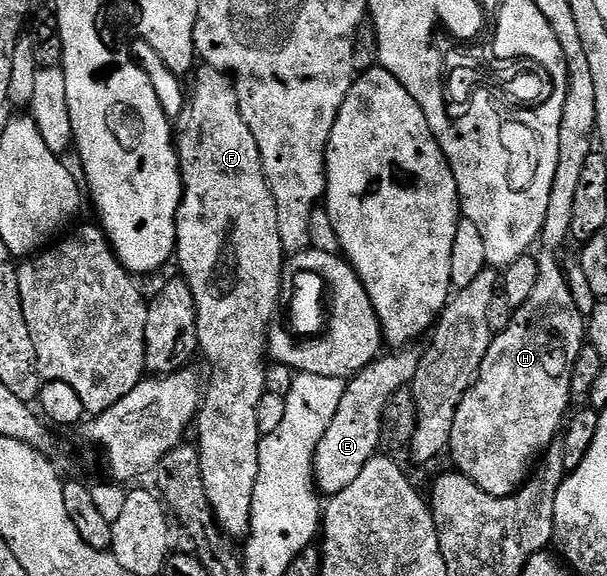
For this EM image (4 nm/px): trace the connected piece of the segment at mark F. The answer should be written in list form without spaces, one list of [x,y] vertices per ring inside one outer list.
[[[201,63],[195,69],[192,80],[192,97],[184,108],[184,113],[174,120],[174,143],[176,145],[176,157],[180,159],[180,183],[182,191],[180,194],[180,205],[176,211],[176,251],[174,253],[175,263],[180,263],[179,275],[190,286],[190,294],[194,296],[196,307],[196,325],[198,326],[198,349],[199,355],[208,359],[212,367],[212,381],[207,381],[202,392],[200,410],[194,421],[194,432],[200,435],[198,447],[200,449],[200,461],[202,462],[202,478],[206,482],[206,496],[210,498],[210,506],[214,510],[216,520],[221,528],[233,538],[243,537],[248,531],[248,524],[251,522],[250,506],[254,498],[254,482],[258,478],[258,450],[262,433],[260,430],[260,419],[258,410],[264,397],[268,384],[268,368],[264,365],[264,356],[269,355],[268,343],[270,334],[268,327],[273,327],[274,321],[280,312],[280,302],[284,291],[284,270],[286,267],[286,253],[282,246],[282,234],[278,234],[278,206],[274,202],[272,188],[268,185],[268,179],[262,166],[262,158],[258,150],[258,142],[254,142],[254,134],[250,134],[250,126],[246,126],[246,118],[240,113],[240,103],[233,77],[227,72],[218,70],[214,66]]]

